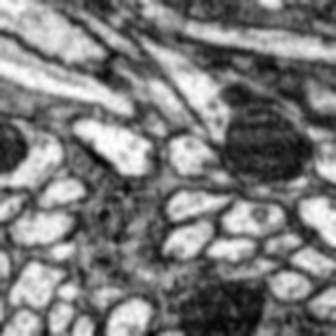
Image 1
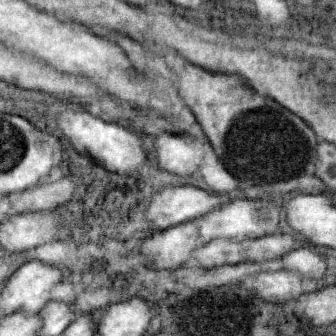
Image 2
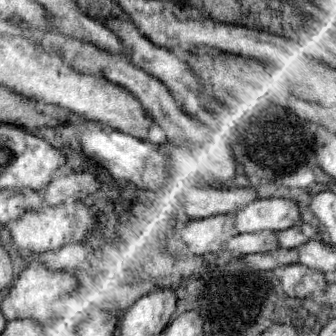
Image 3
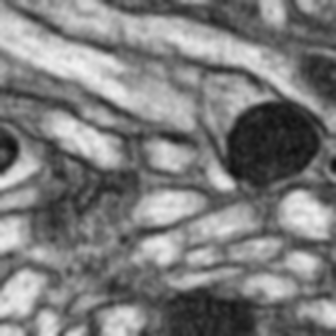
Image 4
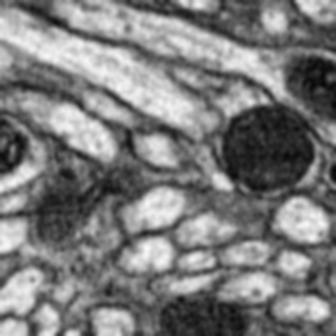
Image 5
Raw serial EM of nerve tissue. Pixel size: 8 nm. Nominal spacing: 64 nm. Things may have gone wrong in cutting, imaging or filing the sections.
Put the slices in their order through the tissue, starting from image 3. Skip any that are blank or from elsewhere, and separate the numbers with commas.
3, 1, 2, 4, 5

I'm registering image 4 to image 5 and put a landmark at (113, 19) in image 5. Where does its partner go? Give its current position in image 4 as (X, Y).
(107, 26)

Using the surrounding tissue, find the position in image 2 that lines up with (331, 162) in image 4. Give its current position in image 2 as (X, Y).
(328, 169)

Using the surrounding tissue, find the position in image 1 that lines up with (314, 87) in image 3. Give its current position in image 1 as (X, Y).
(308, 90)

